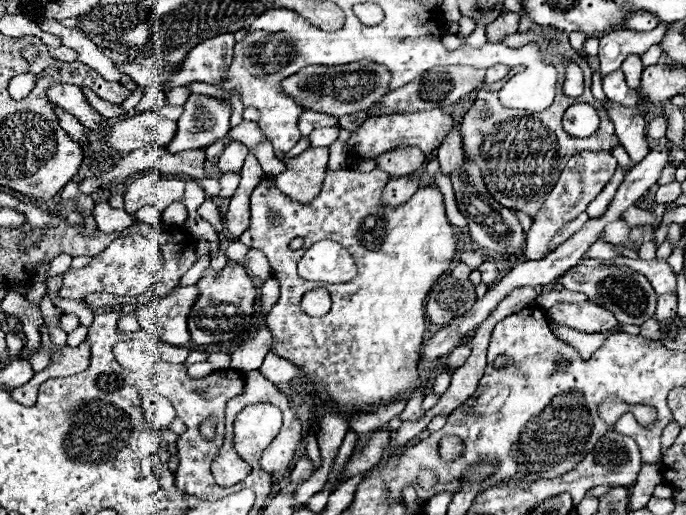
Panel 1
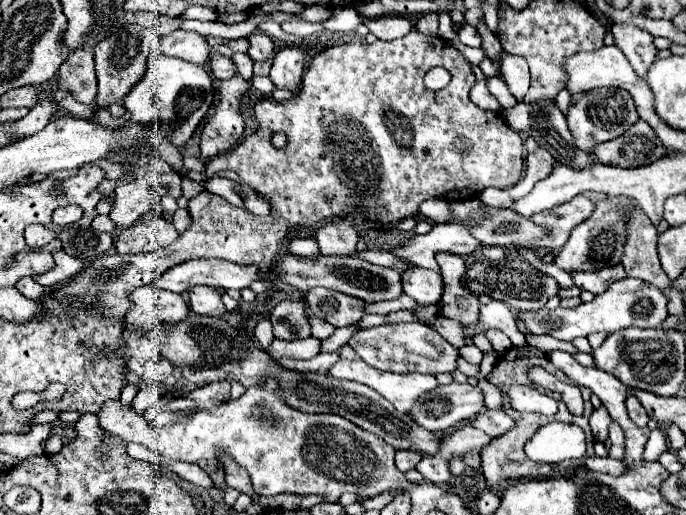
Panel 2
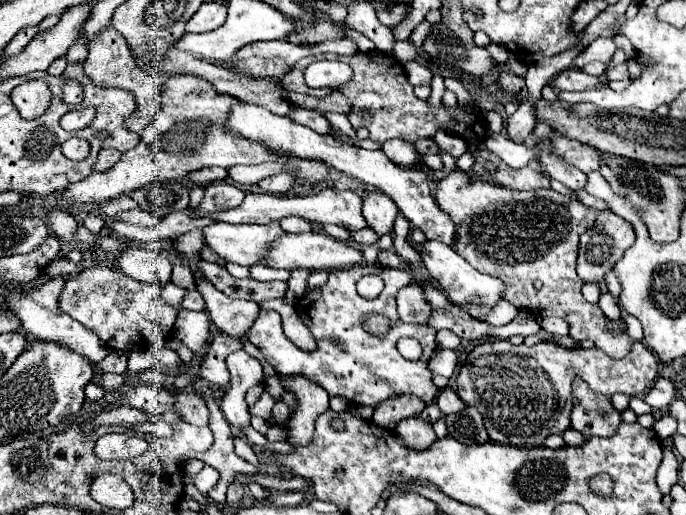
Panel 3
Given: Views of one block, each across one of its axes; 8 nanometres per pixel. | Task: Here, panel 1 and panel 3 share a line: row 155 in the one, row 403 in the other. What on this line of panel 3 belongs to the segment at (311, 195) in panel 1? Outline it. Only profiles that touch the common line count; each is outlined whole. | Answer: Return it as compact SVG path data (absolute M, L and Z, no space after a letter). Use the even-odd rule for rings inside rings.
M286 376L282 378L286 390L294 392L300 406L292 412L288 420L288 442L294 446L306 446L314 436L314 422L320 414L328 410L328 392L324 388L304 380L302 376Z

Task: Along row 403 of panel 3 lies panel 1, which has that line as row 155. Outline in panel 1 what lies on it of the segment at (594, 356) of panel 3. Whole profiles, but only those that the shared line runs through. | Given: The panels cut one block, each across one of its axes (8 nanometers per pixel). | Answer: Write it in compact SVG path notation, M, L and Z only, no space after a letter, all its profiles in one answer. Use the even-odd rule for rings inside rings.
M568 48L568 58L584 70L584 88L586 88L584 96L580 96L580 98L564 96L562 87L558 87L560 76L557 68L555 68L557 76L554 76L554 72L538 72L538 82L540 82L540 88L544 88L544 90L530 90L530 94L522 94L522 98L532 96L530 100L500 100L506 106L504 108L496 100L496 88L500 88L500 84L510 80L506 76L504 80L494 82L494 84L486 84L484 90L478 90L476 100L472 102L470 110L464 114L462 124L460 124L464 156L472 164L480 166L482 178L486 182L490 196L498 204L504 204L506 208L512 208L514 212L522 212L530 218L536 218L536 214L540 212L548 192L552 190L552 184L556 184L556 180L558 180L558 176L560 176L560 172L562 172L562 168L570 156L574 156L576 152L582 152L582 150L612 152L618 144L618 138L614 134L614 126L608 120L606 110L602 108L600 102L596 102L592 98L592 92L590 92L592 70L590 70L586 58L580 56L574 48ZM554 84L556 84L555 97ZM552 100L554 101L552 102ZM578 102L590 102L590 106L594 106L598 116L600 116L600 130L590 138L572 138L562 130L560 122L562 122L564 110L572 104L578 104ZM508 108L518 108L524 112L512 112ZM520 120L522 120L522 124L518 124Z

